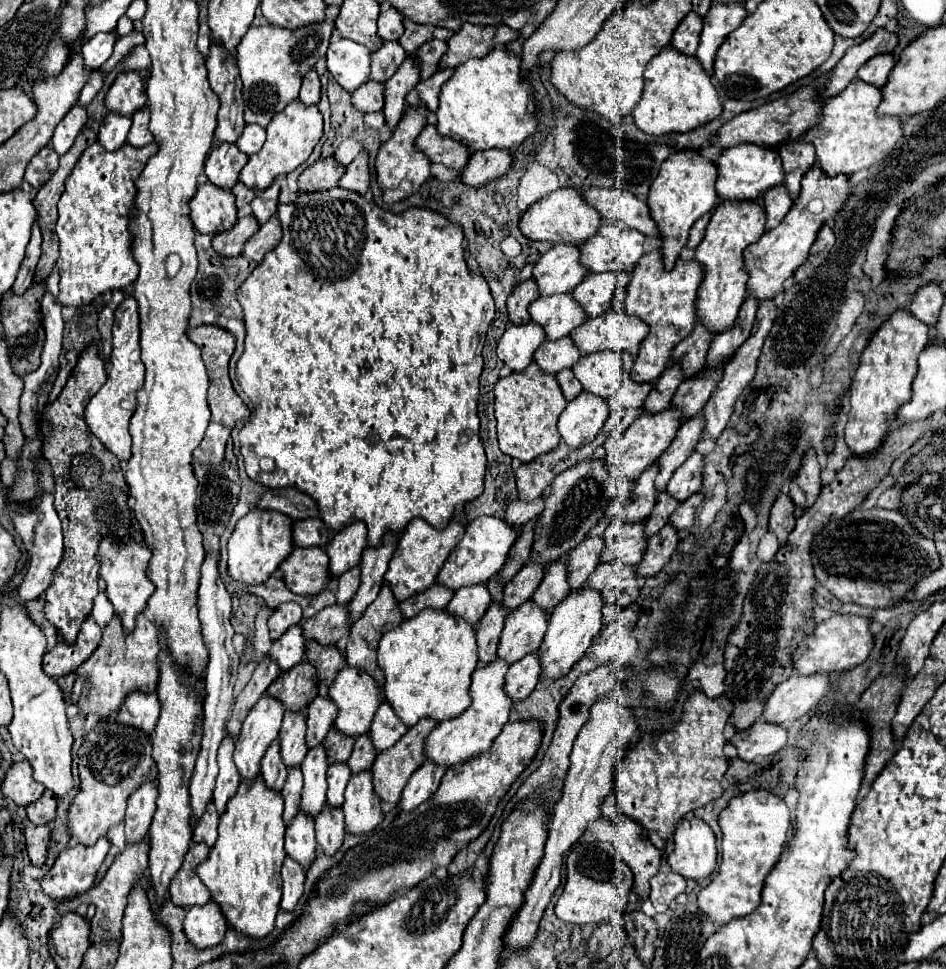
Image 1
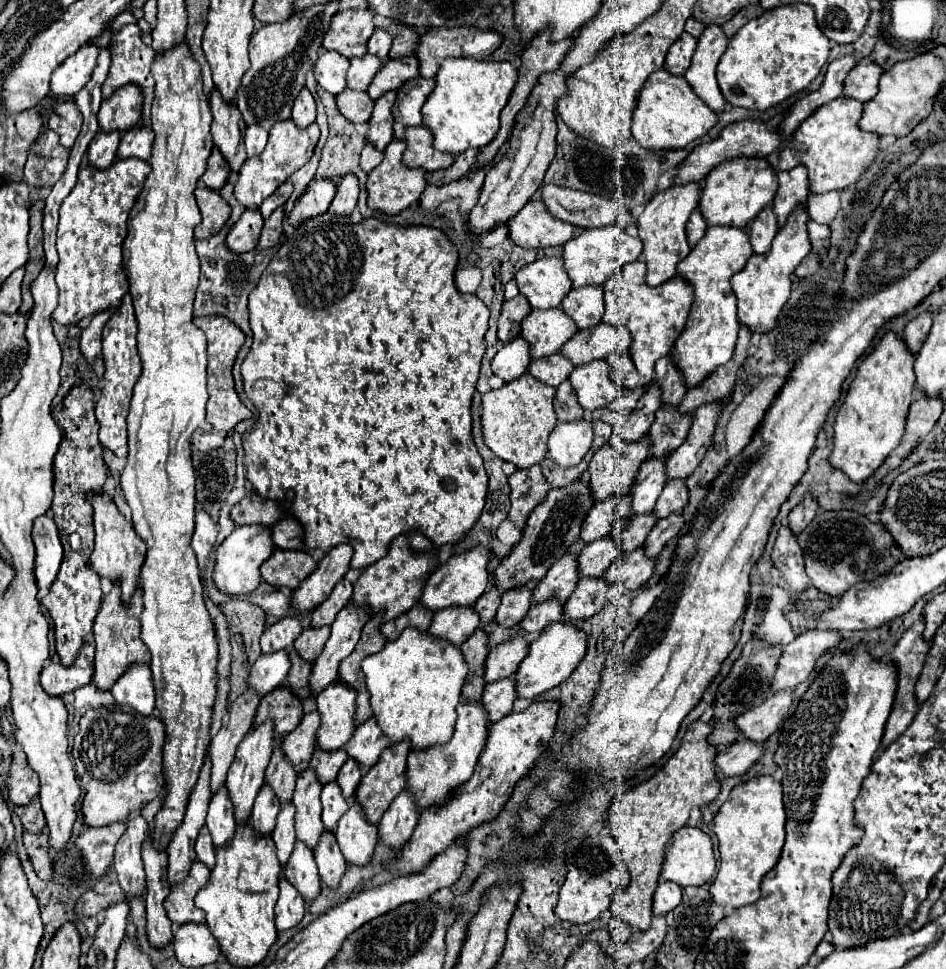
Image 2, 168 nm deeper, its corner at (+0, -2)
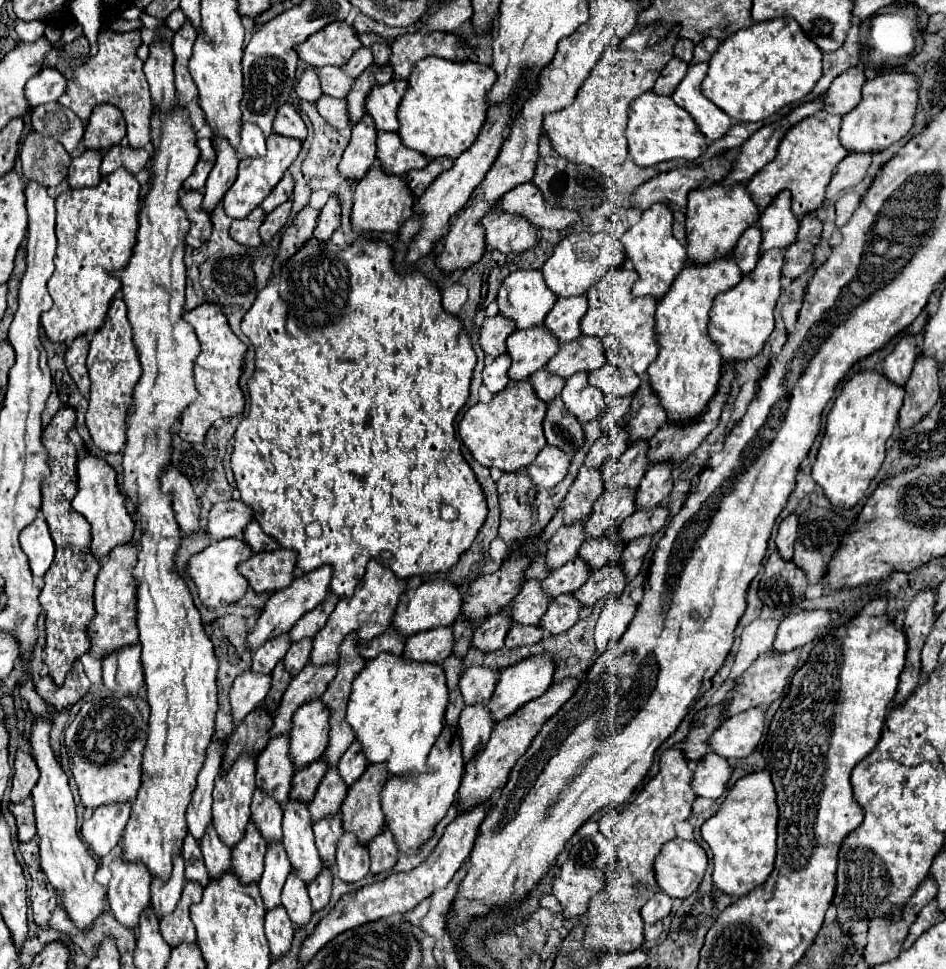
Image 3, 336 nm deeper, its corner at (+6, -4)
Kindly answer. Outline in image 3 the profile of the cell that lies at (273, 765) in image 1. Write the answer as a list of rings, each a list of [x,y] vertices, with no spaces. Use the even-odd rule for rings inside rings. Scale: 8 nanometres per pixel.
[[[249,822],[243,840],[233,846],[233,872],[241,872],[241,880],[247,880],[243,884],[257,882],[261,878],[265,850],[267,850],[265,838],[257,830],[257,826]]]

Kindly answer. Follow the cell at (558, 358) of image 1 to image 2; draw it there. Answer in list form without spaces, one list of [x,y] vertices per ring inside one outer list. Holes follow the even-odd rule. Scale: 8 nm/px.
[[[553,354],[553,356],[539,358],[539,360],[531,362],[529,374],[535,376],[537,380],[541,380],[543,384],[557,388],[561,382],[565,382],[569,378],[573,368],[575,366],[567,358],[563,358],[561,354]]]

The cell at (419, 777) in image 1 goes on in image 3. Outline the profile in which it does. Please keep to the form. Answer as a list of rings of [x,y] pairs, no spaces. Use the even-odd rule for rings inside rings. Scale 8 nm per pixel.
[[[383,826],[383,832],[379,836],[375,836],[367,848],[371,854],[371,872],[373,874],[391,870],[395,866],[399,848],[397,848],[395,838],[387,826]]]

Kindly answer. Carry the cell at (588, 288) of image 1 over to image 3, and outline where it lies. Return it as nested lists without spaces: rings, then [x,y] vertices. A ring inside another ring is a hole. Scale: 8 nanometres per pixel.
[[[587,296],[559,298],[545,318],[545,326],[561,340],[569,342],[581,336],[581,320],[587,312]]]

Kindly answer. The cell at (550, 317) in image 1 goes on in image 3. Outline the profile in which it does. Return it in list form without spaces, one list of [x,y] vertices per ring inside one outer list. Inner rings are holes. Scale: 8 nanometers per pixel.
[[[531,326],[527,330],[515,330],[507,338],[507,352],[511,354],[511,380],[525,380],[533,372],[545,368],[545,364],[559,350],[559,338],[545,326]]]

